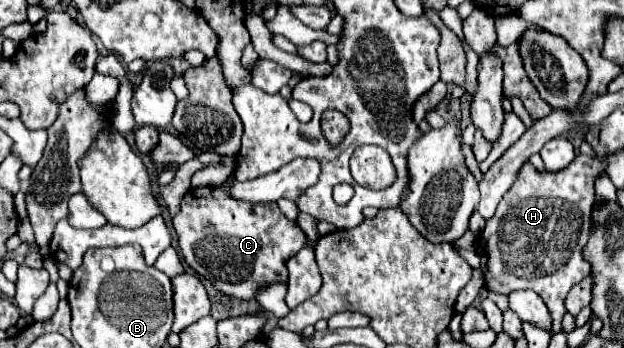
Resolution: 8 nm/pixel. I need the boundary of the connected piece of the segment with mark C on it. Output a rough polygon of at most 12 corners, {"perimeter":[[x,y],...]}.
{"perimeter":[[190,189],[174,229],[184,261],[252,299],[288,281],[306,245],[276,203]]}

